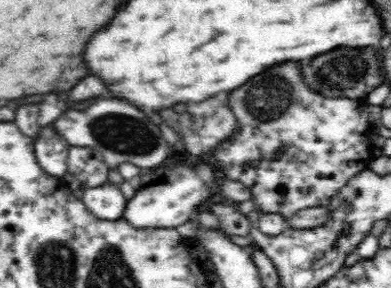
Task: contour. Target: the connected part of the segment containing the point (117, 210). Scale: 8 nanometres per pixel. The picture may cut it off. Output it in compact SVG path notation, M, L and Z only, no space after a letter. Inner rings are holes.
M98 186L83 192L83 203L90 214L100 220L118 220L122 218L126 198L118 186Z

